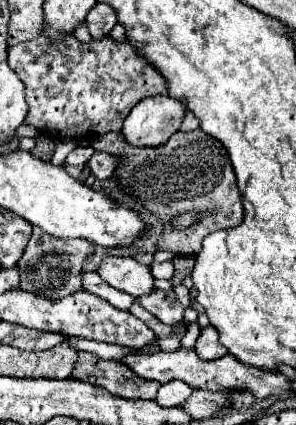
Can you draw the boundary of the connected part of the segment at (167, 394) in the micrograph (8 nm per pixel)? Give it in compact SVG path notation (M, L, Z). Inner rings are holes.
M170 380L166 384L160 386L158 390L158 396L156 396L156 402L164 408L170 408L170 406L180 406L190 394L192 394L192 386L188 386L186 382L180 382L180 380Z

